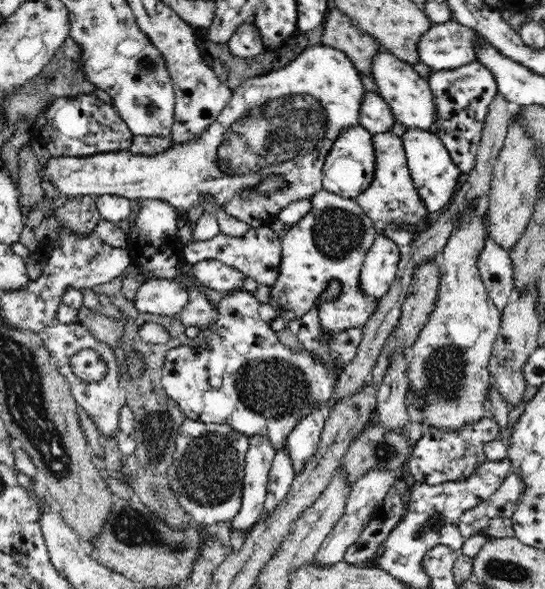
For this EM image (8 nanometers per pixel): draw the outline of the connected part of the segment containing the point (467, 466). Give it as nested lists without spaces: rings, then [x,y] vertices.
[[[493,417],[481,418],[479,422],[465,424],[457,432],[445,432],[434,426],[426,428],[423,438],[412,446],[407,468],[417,483],[423,482],[436,485],[443,482],[461,482],[471,476],[481,463],[488,460],[484,455],[483,446],[491,440],[499,439],[499,425]]]

